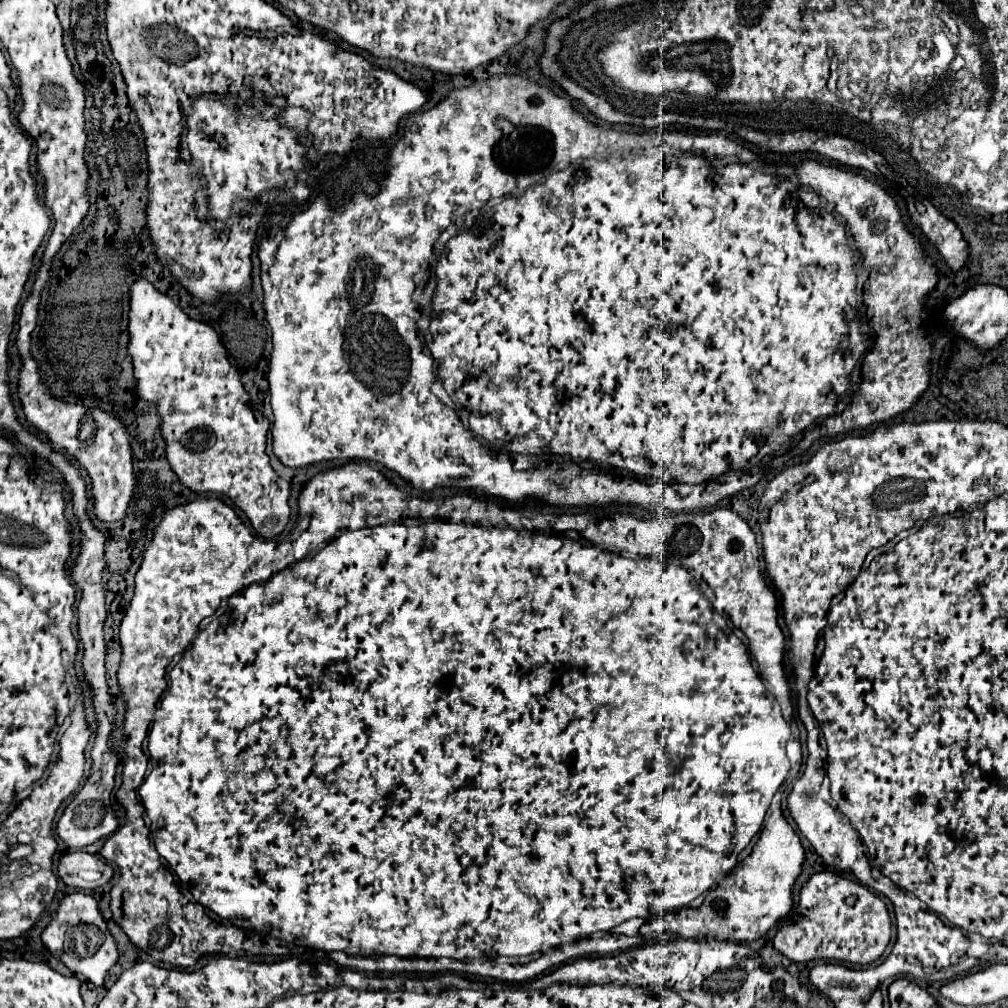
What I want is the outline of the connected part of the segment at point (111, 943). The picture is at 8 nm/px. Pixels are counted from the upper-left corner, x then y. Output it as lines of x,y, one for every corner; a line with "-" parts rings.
68,893
60,901
52,921
46,925
42,931
42,943
44,947
60,959
72,973
80,973
86,979
90,979
94,985
102,985
108,969
116,963
118,959
118,947
116,941
112,939
106,921
102,919
98,911
98,903
86,895
86,893

